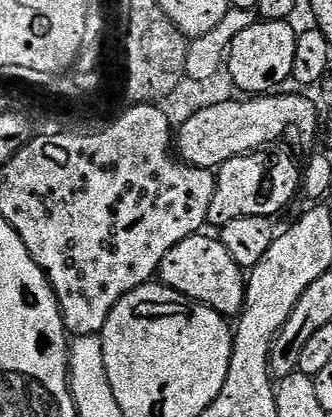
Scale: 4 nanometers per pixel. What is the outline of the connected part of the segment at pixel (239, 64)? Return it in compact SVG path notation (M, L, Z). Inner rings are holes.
M259 19L248 30L236 34L225 56L225 71L230 71L230 80L242 94L270 94L292 77L292 61L296 55L299 29L290 25L289 19Z

